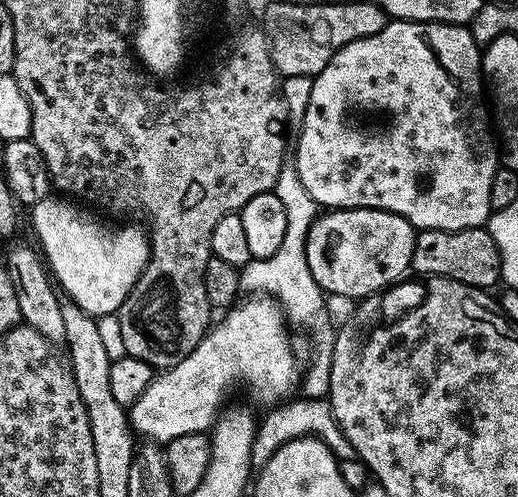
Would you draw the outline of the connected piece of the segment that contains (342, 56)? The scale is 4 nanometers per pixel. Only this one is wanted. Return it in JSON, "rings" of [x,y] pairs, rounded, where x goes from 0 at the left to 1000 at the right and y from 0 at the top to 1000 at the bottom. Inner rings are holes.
{"rings":[[[770,38],[751,40],[745,54],[737,54],[737,62],[730,62],[730,70],[714,70],[691,78],[683,87],[676,87],[668,95],[660,95],[637,119],[633,133],[620,147],[600,157],[598,177],[595,183],[595,213],[591,215],[591,231],[587,241],[577,245],[579,278],[569,278],[568,308],[571,300],[571,318],[568,330],[575,344],[575,360],[583,360],[591,384],[598,384],[598,400],[606,400],[612,414],[624,416],[627,423],[643,421],[743,421],[755,429],[776,433],[805,461],[851,461],[853,465],[884,465],[886,461],[925,461],[950,435],[954,423],[946,416],[946,366],[954,360],[954,344],[961,336],[961,276],[954,266],[954,243],[946,233],[946,211],[938,201],[938,165],[931,145],[931,99],[921,91],[919,80],[911,74],[909,56],[892,50],[869,50],[855,42],[776,42]]]}

